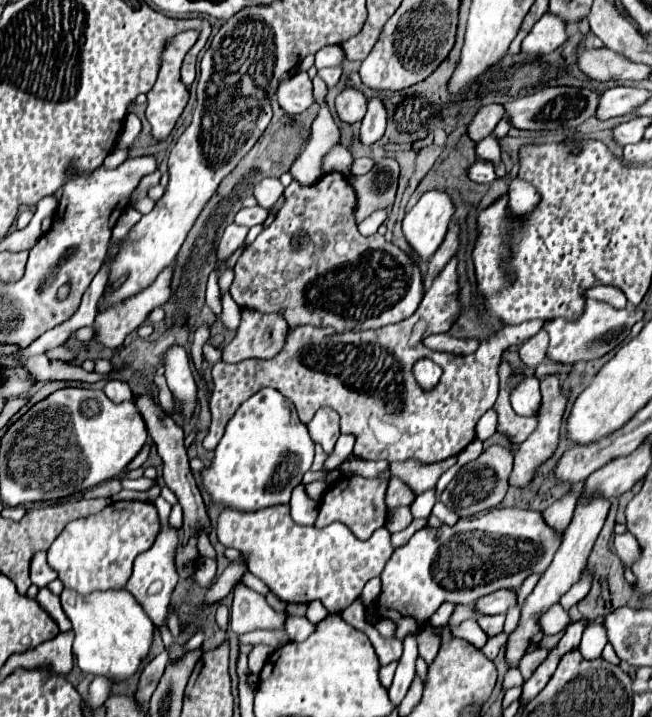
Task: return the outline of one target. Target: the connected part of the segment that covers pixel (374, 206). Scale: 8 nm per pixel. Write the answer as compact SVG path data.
M386 157L384 161L376 163L372 171L368 171L366 175L350 177L350 185L354 187L356 197L358 197L356 207L354 207L356 223L364 221L374 211L392 207L394 195L396 195L398 173L400 173L398 161Z

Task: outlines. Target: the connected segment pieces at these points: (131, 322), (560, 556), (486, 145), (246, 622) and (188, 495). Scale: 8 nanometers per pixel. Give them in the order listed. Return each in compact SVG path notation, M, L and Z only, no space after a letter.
M172 265L166 267L142 293L98 313L94 321L94 341L112 349L123 345L126 335L138 329L154 307L166 303L170 297L170 275Z
M594 497L590 499L588 503L578 503L576 505L576 511L574 511L574 519L572 523L568 525L566 533L564 533L564 539L562 539L562 545L560 549L556 551L550 567L546 569L546 573L540 577L540 581L536 583L534 591L526 597L526 601L522 603L522 615L520 615L520 621L518 621L518 627L508 635L508 641L506 641L506 653L504 653L504 659L506 659L506 665L510 669L516 669L520 659L526 655L528 647L532 645L532 637L536 633L542 633L542 627L540 627L540 617L560 601L560 597L570 591L570 587L574 583L578 583L578 579L582 577L582 571L586 567L586 561L588 561L588 555L596 543L596 537L604 525L604 519L608 515L608 509L610 509L610 501L608 499L602 499L602 497Z
M488 135L486 139L482 139L476 145L476 155L482 157L482 159L490 159L494 163L494 169L496 169L498 178L507 178L507 170L504 169L504 163L500 159L500 145L498 145L498 141L492 135Z
M244 583L234 587L234 603L230 609L230 627L234 633L246 633L254 629L284 629L286 613L274 611L266 599Z
M140 395L136 399L136 405L138 405L138 409L140 409L140 413L142 413L144 421L146 421L146 427L148 427L148 433L150 433L152 441L158 447L158 455L164 461L164 475L162 477L164 477L166 485L178 497L178 503L182 505L182 511L184 511L184 525L182 525L184 541L182 543L188 543L190 537L198 537L198 533L202 529L206 533L210 533L210 517L208 517L202 493L200 493L200 489L196 485L196 479L194 479L194 475L190 471L190 465L188 465L188 455L186 455L186 447L184 447L184 431L182 431L182 427L172 417L168 417L162 409L158 409L148 395Z

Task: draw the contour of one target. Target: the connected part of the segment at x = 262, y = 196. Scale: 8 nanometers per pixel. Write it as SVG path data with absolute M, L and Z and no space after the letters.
M265 178L256 187L253 195L264 209L270 209L283 195L284 186L279 178Z

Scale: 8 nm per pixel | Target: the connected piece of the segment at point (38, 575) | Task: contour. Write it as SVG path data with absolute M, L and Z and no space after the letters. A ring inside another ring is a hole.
M38 551L38 555L34 555L30 565L30 575L32 583L38 587L46 587L50 581L56 579L56 571L46 561L46 551Z

